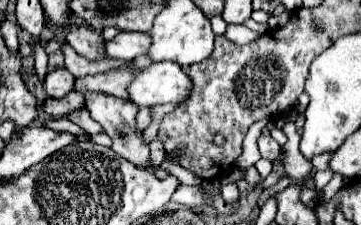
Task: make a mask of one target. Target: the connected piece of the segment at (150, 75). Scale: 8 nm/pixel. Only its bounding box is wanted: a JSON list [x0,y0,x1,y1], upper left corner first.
[126,62,192,108]

